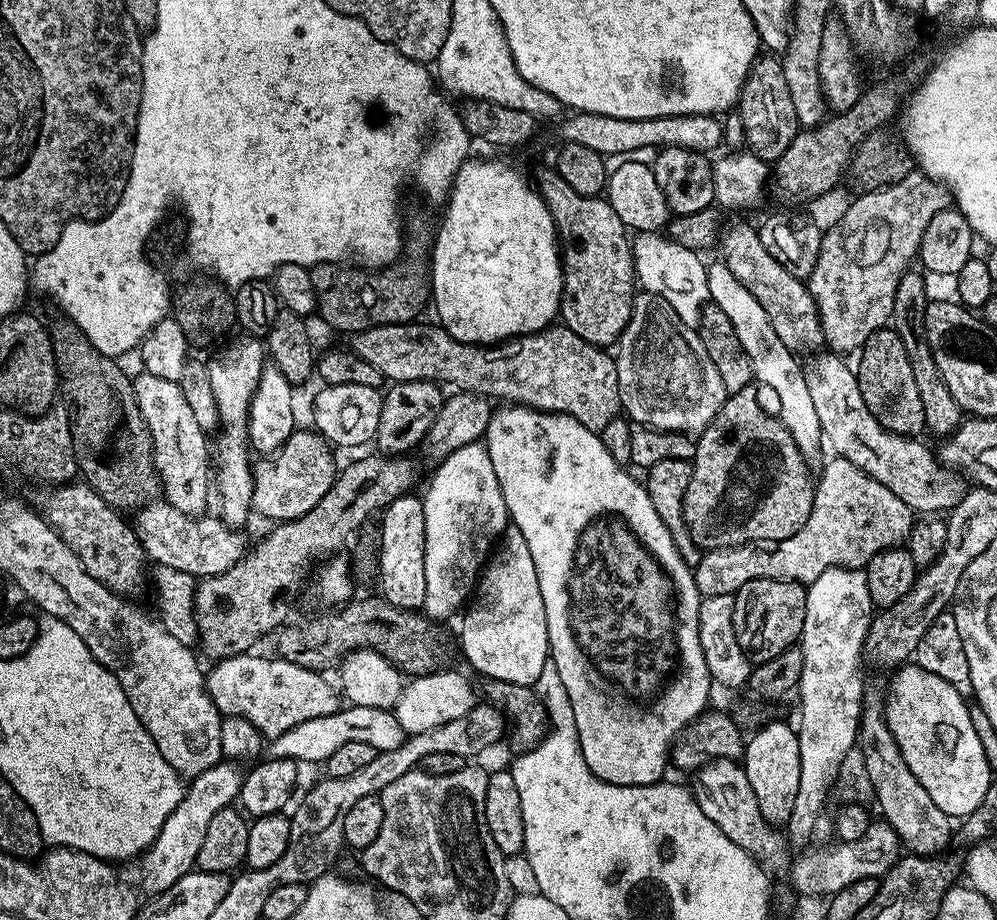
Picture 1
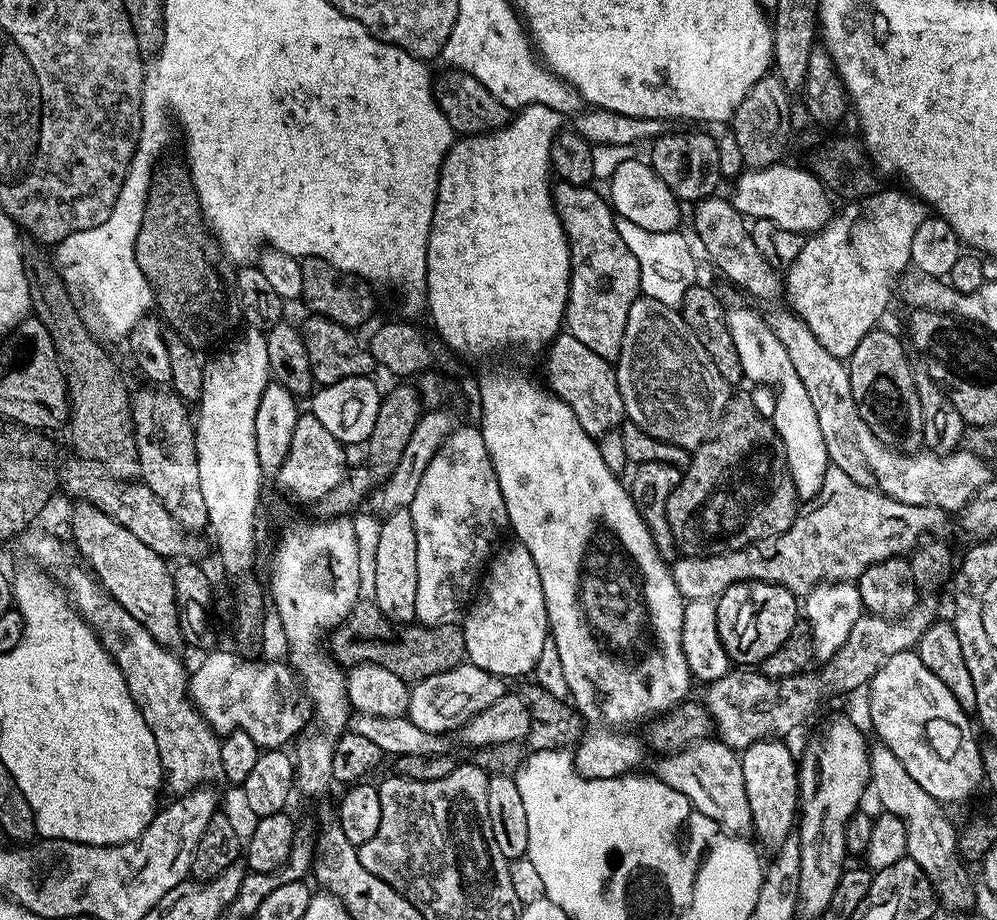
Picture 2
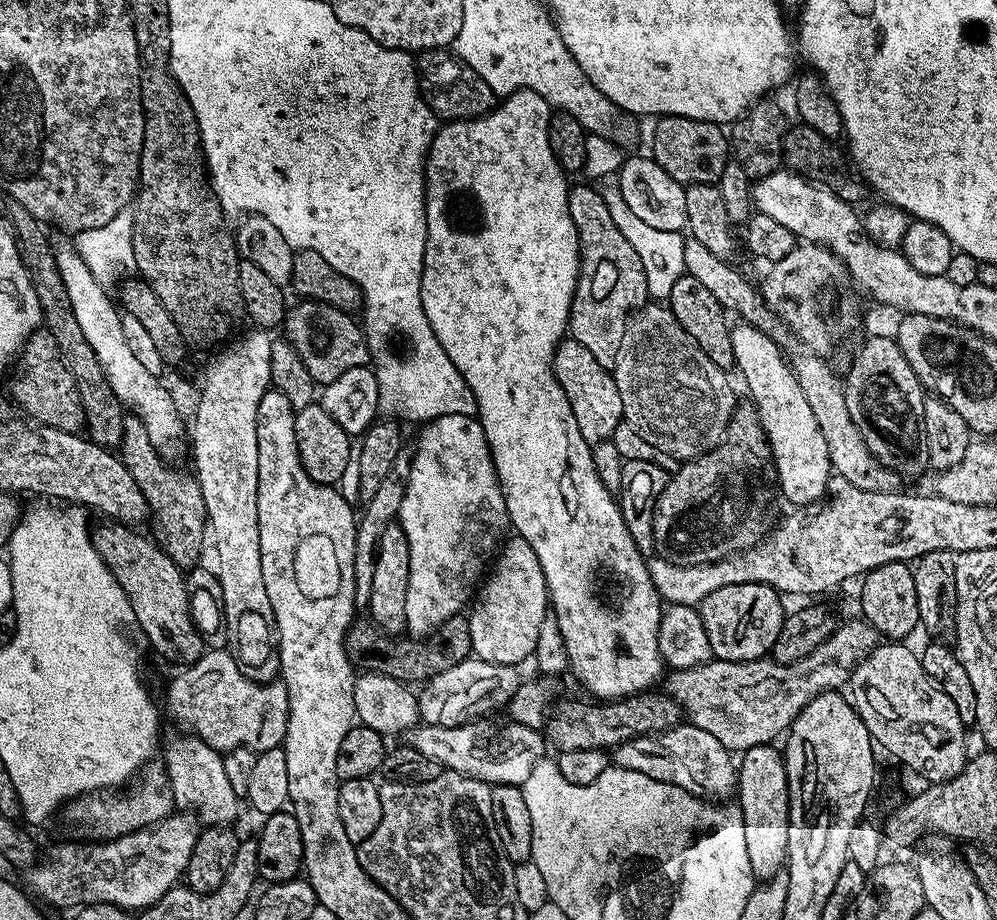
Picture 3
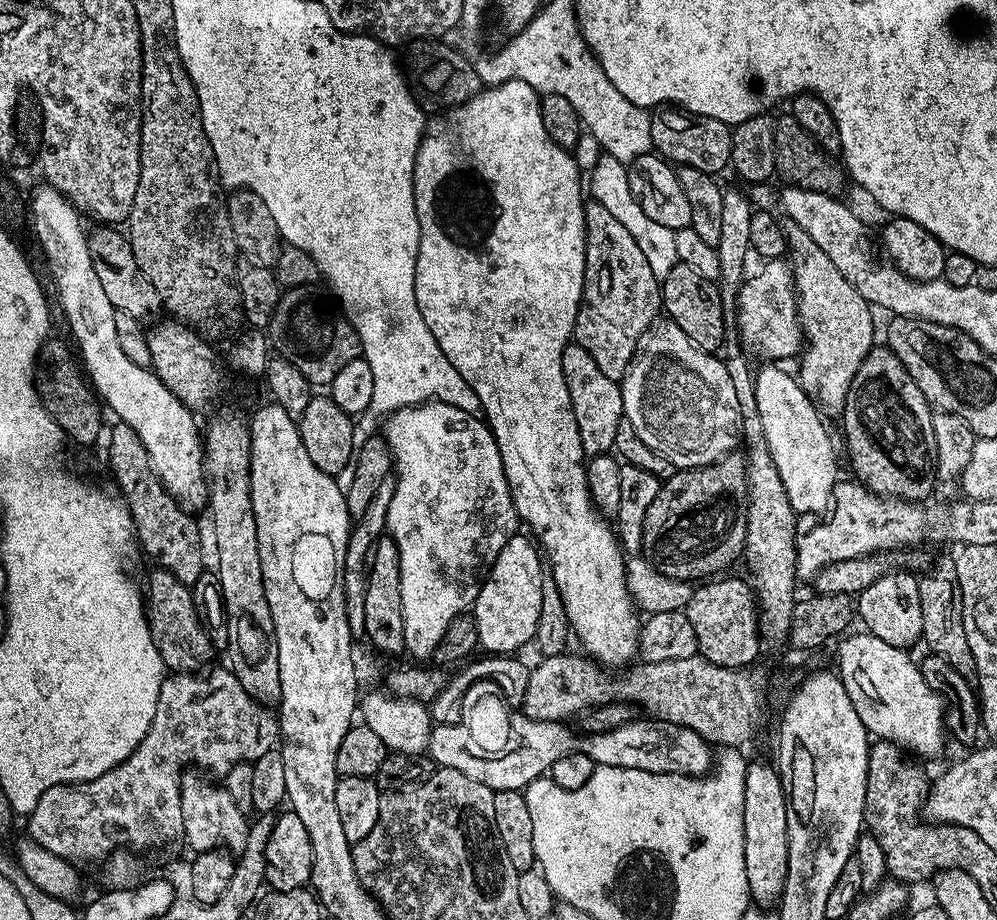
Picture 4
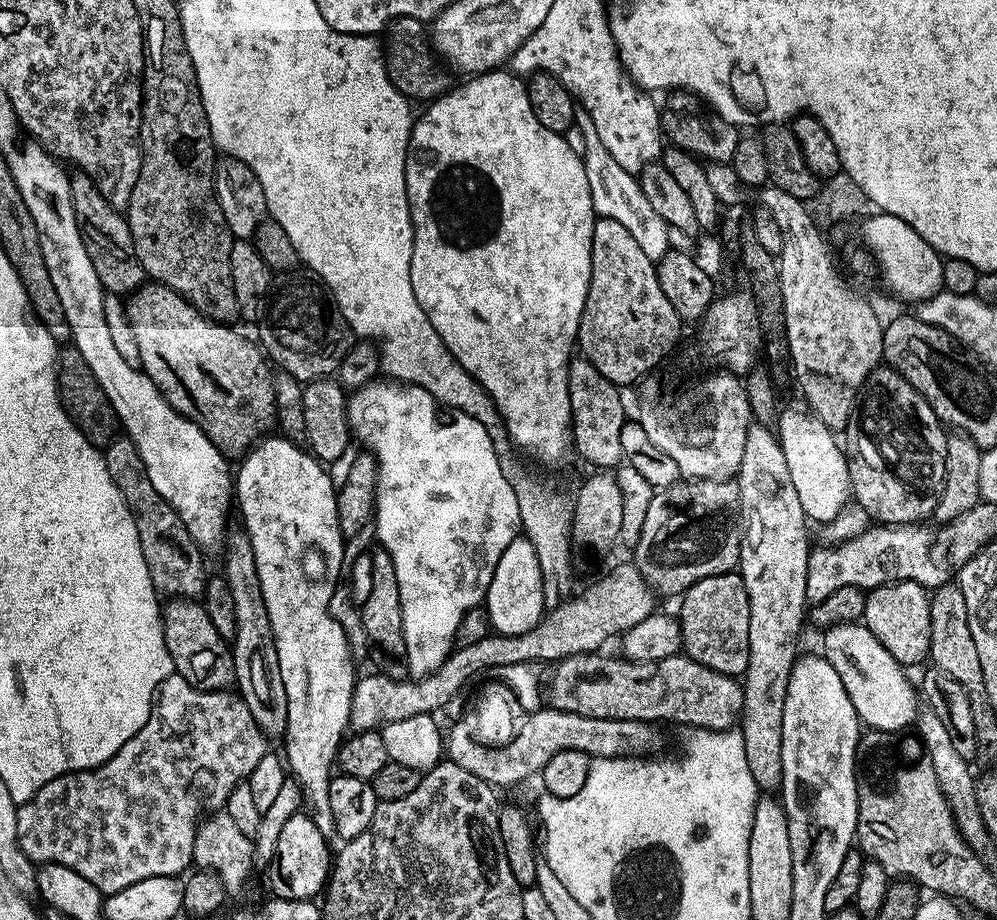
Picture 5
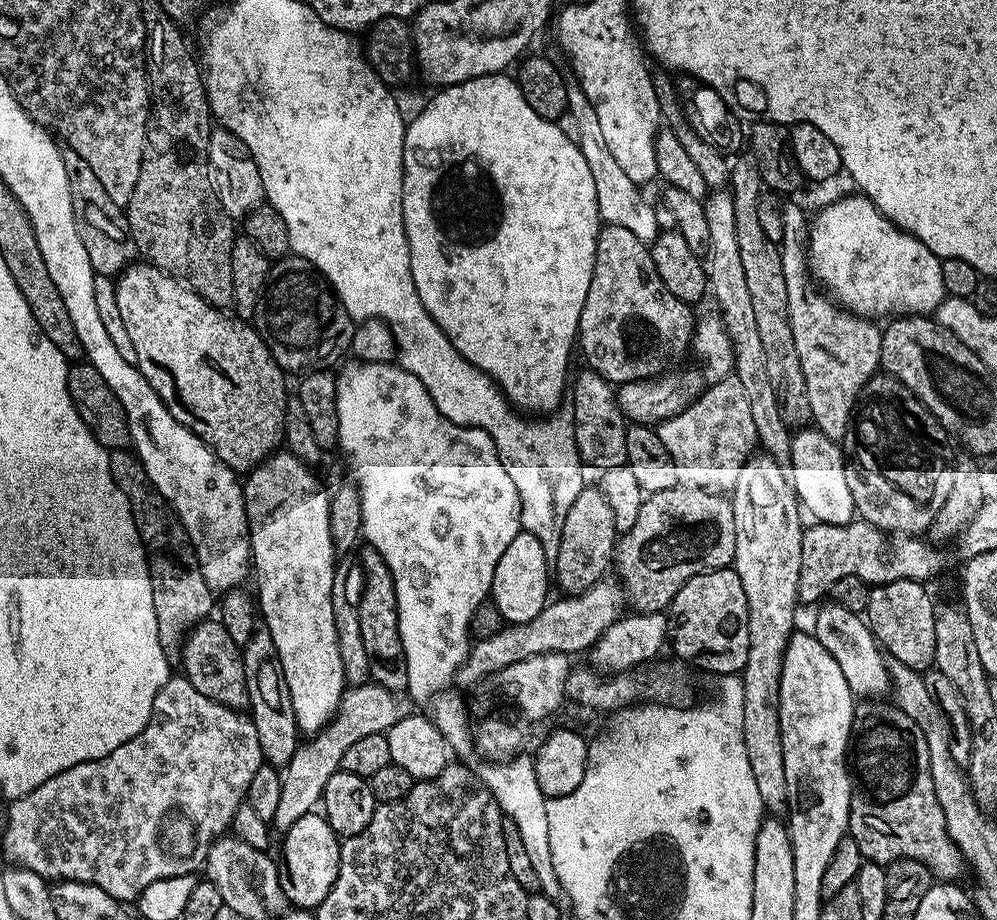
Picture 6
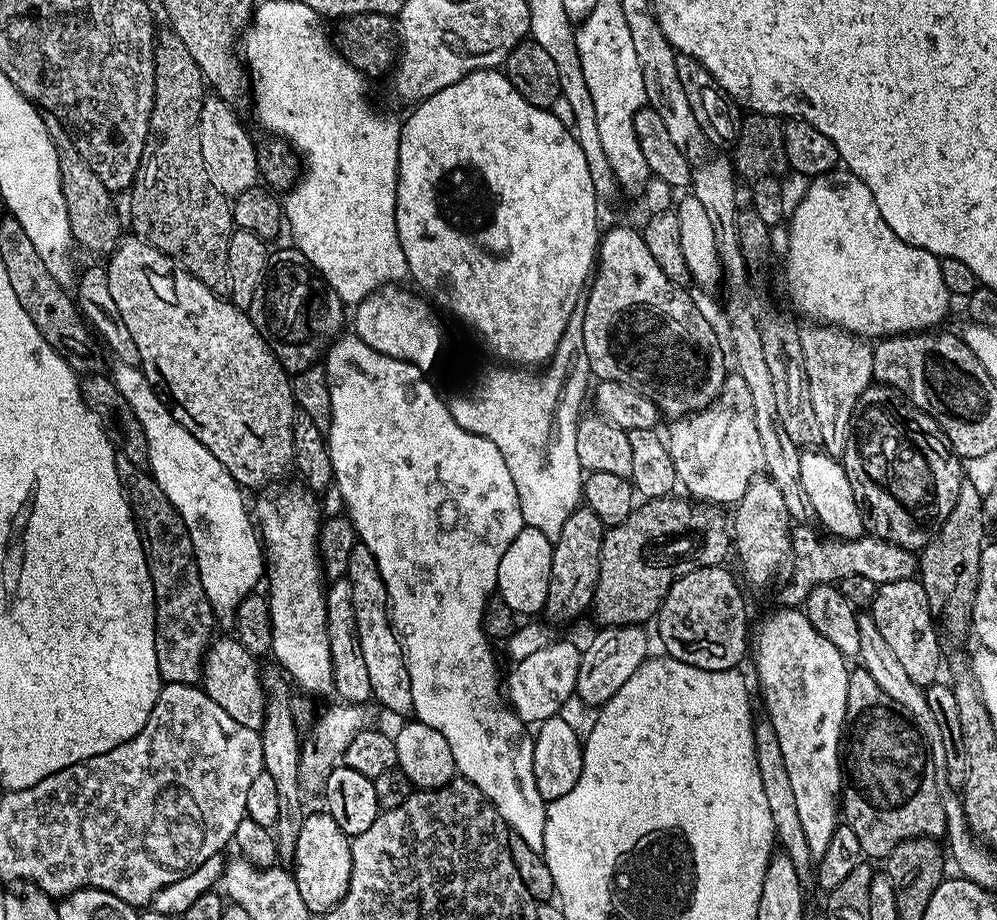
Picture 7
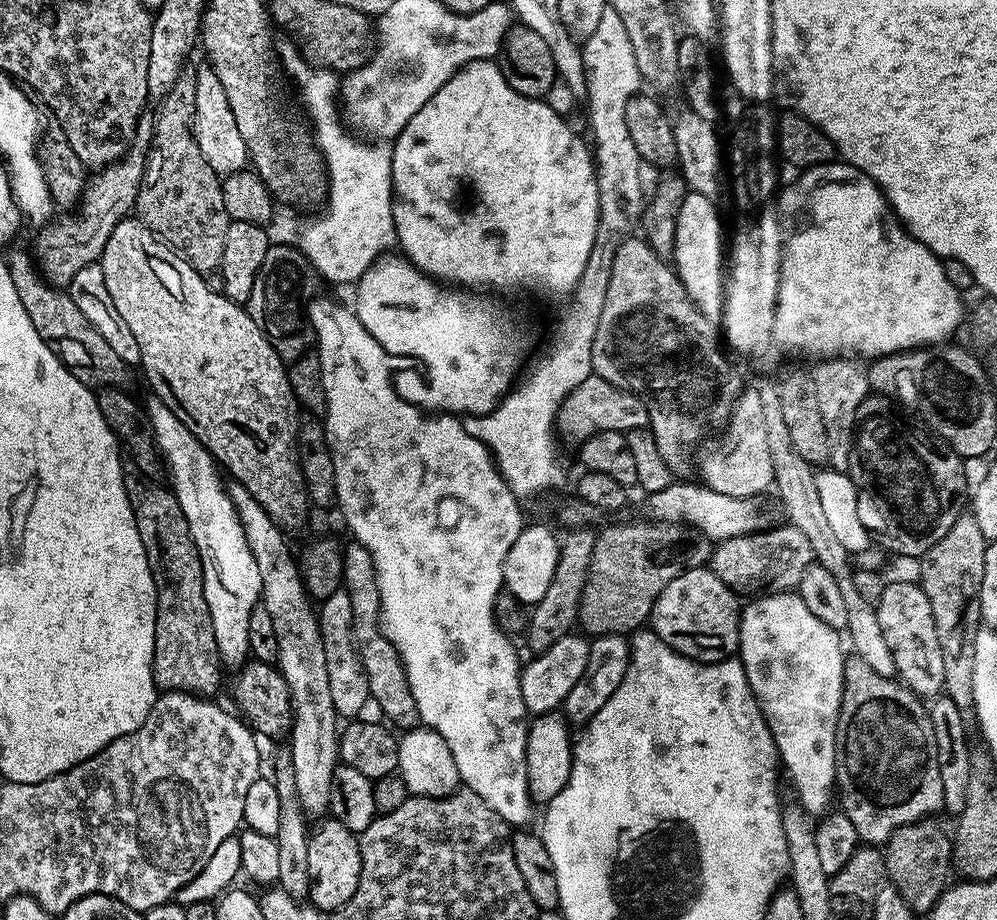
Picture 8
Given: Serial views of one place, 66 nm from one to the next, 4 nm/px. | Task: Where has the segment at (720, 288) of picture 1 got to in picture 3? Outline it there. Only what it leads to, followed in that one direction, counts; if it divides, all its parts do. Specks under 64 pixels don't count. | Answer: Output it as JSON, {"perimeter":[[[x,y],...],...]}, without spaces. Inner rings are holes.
{"perimeter":[[[740,322],[737,325],[732,328],[731,334],[735,367],[744,378],[751,394],[751,403],[756,406],[763,430],[768,436],[780,488],[794,506],[817,503],[827,493],[833,469],[828,444],[820,432],[816,415],[786,356],[774,340],[747,323]]]}

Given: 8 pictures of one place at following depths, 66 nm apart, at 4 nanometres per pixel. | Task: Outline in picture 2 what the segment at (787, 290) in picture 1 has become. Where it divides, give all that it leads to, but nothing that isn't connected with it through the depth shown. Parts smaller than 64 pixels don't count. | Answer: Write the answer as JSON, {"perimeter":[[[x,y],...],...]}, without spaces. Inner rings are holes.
{"perimeter":[[[723,195],[707,196],[704,200],[695,201],[692,212],[692,224],[696,227],[696,236],[700,239],[700,244],[704,247],[704,252],[716,263],[718,271],[722,272],[732,283],[744,291],[749,292],[756,300],[776,300],[784,296],[784,281],[781,273],[774,267],[764,255],[754,246],[754,238],[749,225],[739,210],[732,205],[731,199],[722,198]]]}

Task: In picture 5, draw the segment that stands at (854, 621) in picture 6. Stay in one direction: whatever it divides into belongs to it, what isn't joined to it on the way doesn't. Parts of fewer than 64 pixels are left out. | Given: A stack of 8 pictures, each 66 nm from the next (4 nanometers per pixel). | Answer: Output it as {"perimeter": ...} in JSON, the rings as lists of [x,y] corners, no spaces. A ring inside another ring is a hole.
{"perimeter":[[[862,622],[855,623],[838,623],[832,624],[823,629],[824,648],[822,654],[830,662],[830,666],[834,666],[834,670],[838,670],[838,678],[842,678],[842,686],[846,686],[846,694],[850,694],[850,702],[854,702],[854,710],[859,714],[861,721],[869,729],[878,732],[895,732],[903,733],[903,728],[908,723],[915,721],[918,716],[918,707],[916,708],[916,696],[918,700],[918,692],[912,689],[912,684],[908,681],[905,665],[899,664],[894,658],[894,654],[890,654],[890,650],[886,650],[886,646],[882,646],[882,642],[878,642],[878,638],[874,638],[874,634]]]}

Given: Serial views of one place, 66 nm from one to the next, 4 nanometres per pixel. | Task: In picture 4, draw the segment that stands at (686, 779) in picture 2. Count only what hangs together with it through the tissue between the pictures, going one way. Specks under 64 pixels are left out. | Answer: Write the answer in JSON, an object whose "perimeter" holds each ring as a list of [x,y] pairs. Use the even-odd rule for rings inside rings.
{"perimeter":[[[634,718],[629,724],[618,726],[605,732],[589,732],[572,736],[568,740],[569,749],[581,756],[591,758],[593,765],[602,768],[625,768],[626,770],[646,770],[654,774],[682,774],[702,776],[713,767],[714,752],[708,741],[703,740],[694,730],[686,730],[668,720],[655,718]]]}

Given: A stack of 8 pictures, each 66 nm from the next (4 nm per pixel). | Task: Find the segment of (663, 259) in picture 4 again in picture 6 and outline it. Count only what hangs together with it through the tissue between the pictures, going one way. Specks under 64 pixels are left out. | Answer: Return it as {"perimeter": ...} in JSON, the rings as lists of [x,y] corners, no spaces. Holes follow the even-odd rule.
{"perimeter":[[[569,83],[566,90],[568,99],[567,115],[572,116],[572,124],[576,127],[574,139],[578,147],[582,150],[582,158],[586,158],[586,166],[590,166],[590,174],[594,178],[594,190],[598,193],[598,210],[601,221],[608,224],[621,224],[634,234],[634,238],[645,242],[655,240],[658,227],[656,225],[655,207],[648,205],[644,201],[641,185],[630,182],[628,175],[622,171],[622,166],[614,159],[614,154],[610,154],[606,146],[606,137],[598,123],[598,114],[594,106],[590,106],[590,98],[580,89],[579,84]]]}

